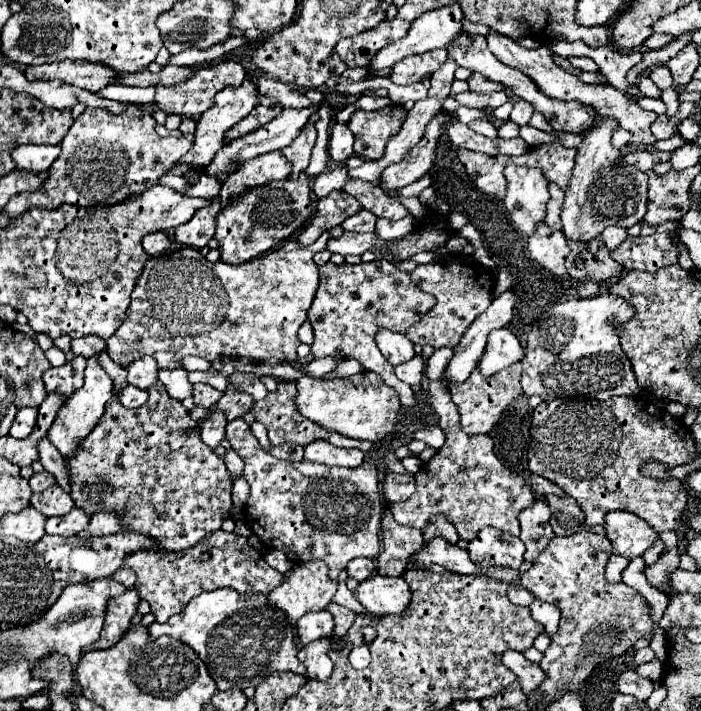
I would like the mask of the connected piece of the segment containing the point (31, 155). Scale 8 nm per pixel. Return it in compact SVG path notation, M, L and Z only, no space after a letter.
M21 145L17 147L11 155L13 161L17 163L17 169L31 171L31 173L41 173L51 167L51 163L59 157L61 149L51 147L51 145Z

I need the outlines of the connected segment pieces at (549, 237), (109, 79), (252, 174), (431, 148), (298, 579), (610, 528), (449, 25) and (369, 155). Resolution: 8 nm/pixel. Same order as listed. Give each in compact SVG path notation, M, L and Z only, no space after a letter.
M539 223L537 231L529 237L531 261L541 263L553 275L565 273L567 253L569 253L567 237L561 231L549 229L545 223Z
M55 61L37 67L25 67L25 77L35 79L61 79L73 87L87 91L101 91L103 87L115 83L121 75L107 65L89 63L89 61Z
M281 151L263 153L251 161L245 161L237 173L229 175L227 181L223 181L221 195L219 195L221 209L227 207L231 197L239 197L247 193L247 189L261 187L277 179L287 179L289 171L291 171L291 165L281 155Z
M441 109L441 113L429 123L425 137L407 153L407 157L383 171L385 179L381 179L381 189L401 189L409 183L415 183L429 171L435 161L437 143L443 135L443 125L447 123L447 113L451 111Z
M307 561L307 563L299 563L291 569L291 575L269 593L269 603L273 603L277 609L285 611L289 621L295 623L299 617L303 617L309 611L321 611L325 609L333 595L337 591L337 581L331 581L327 575L327 563L325 561Z
M611 511L605 517L605 537L613 545L613 553L633 559L641 557L659 537L643 519L627 511Z
M459 3L455 5L447 5L443 9L435 9L435 11L427 11L423 13L419 19L415 19L411 23L411 29L407 33L407 37L391 43L389 47L381 49L371 65L375 69L385 69L385 67L393 67L397 61L401 61L403 57L407 55L419 55L419 53L425 53L425 51L431 51L431 49L437 49L437 47L447 47L459 33L463 31L463 11L459 9Z
M387 105L379 111L357 109L347 123L355 135L355 155L371 161L383 157L387 141L399 131L399 125L403 125L403 121L405 111L399 105Z

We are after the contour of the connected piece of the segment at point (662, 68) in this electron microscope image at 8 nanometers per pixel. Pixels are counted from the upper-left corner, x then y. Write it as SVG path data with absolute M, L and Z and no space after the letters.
M659 65L659 67L653 67L651 69L651 79L657 87L665 89L665 87L671 87L671 71L667 69L667 65Z

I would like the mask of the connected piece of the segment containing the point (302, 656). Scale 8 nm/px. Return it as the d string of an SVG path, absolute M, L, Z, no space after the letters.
M323 639L323 641L313 641L311 645L305 645L297 657L299 661L307 667L307 677L317 679L317 681L327 681L327 677L333 671L333 661L329 659L329 651L335 649L333 639Z

